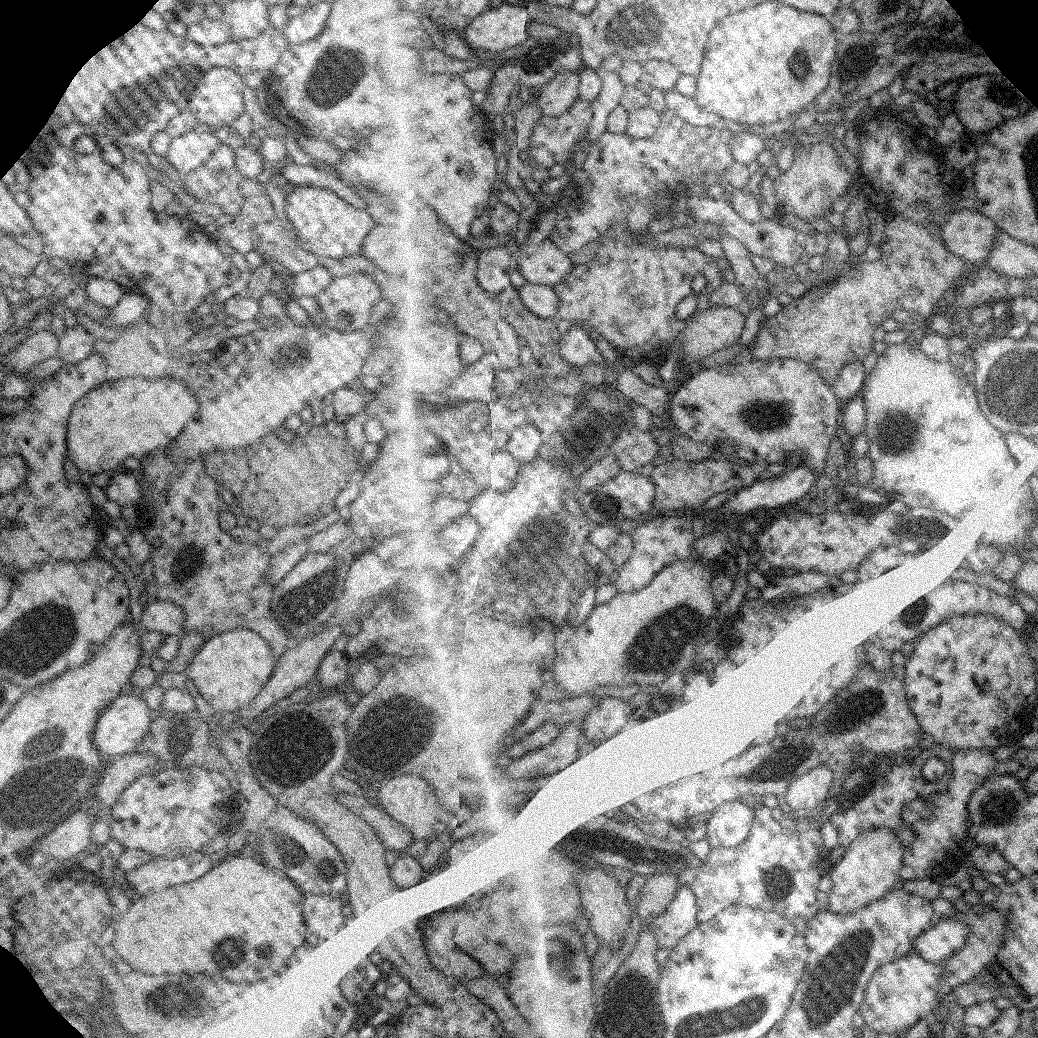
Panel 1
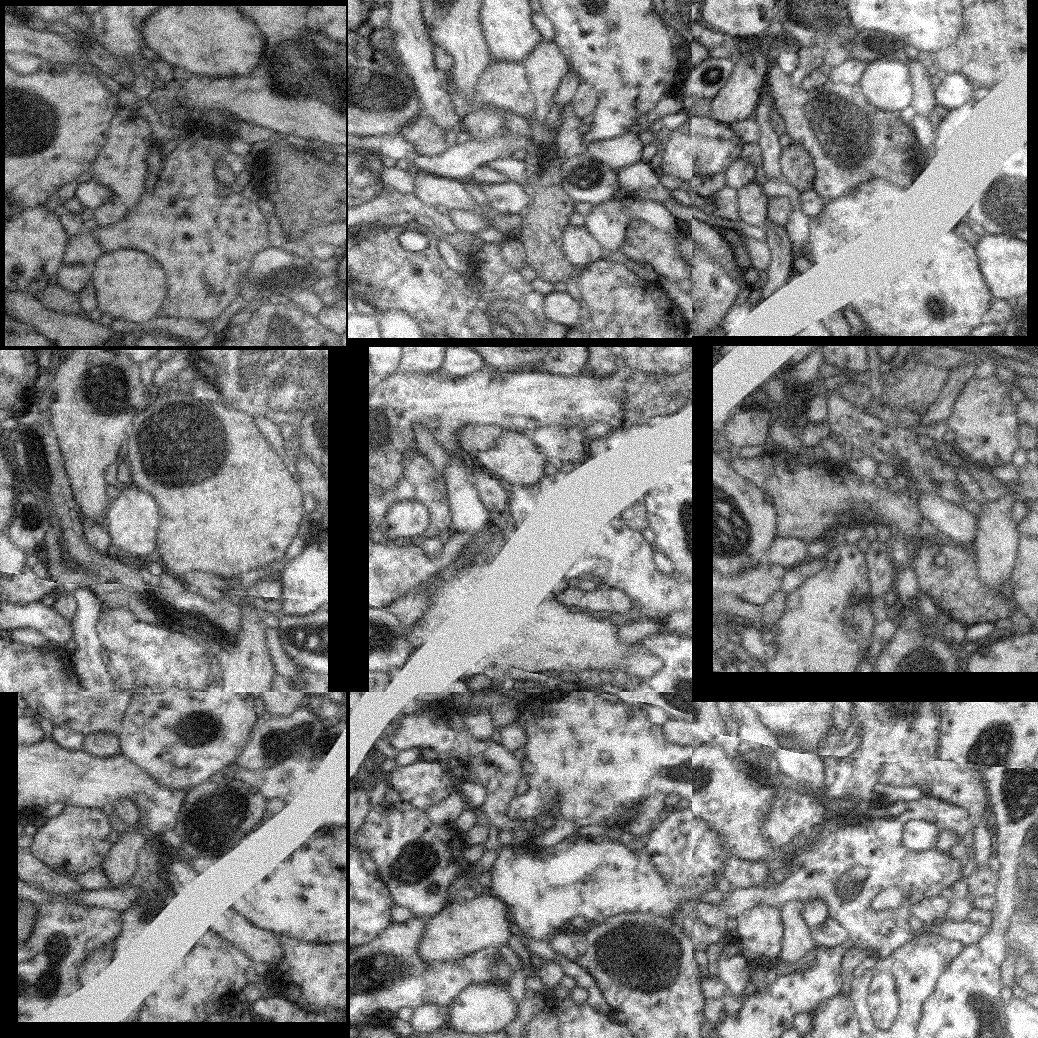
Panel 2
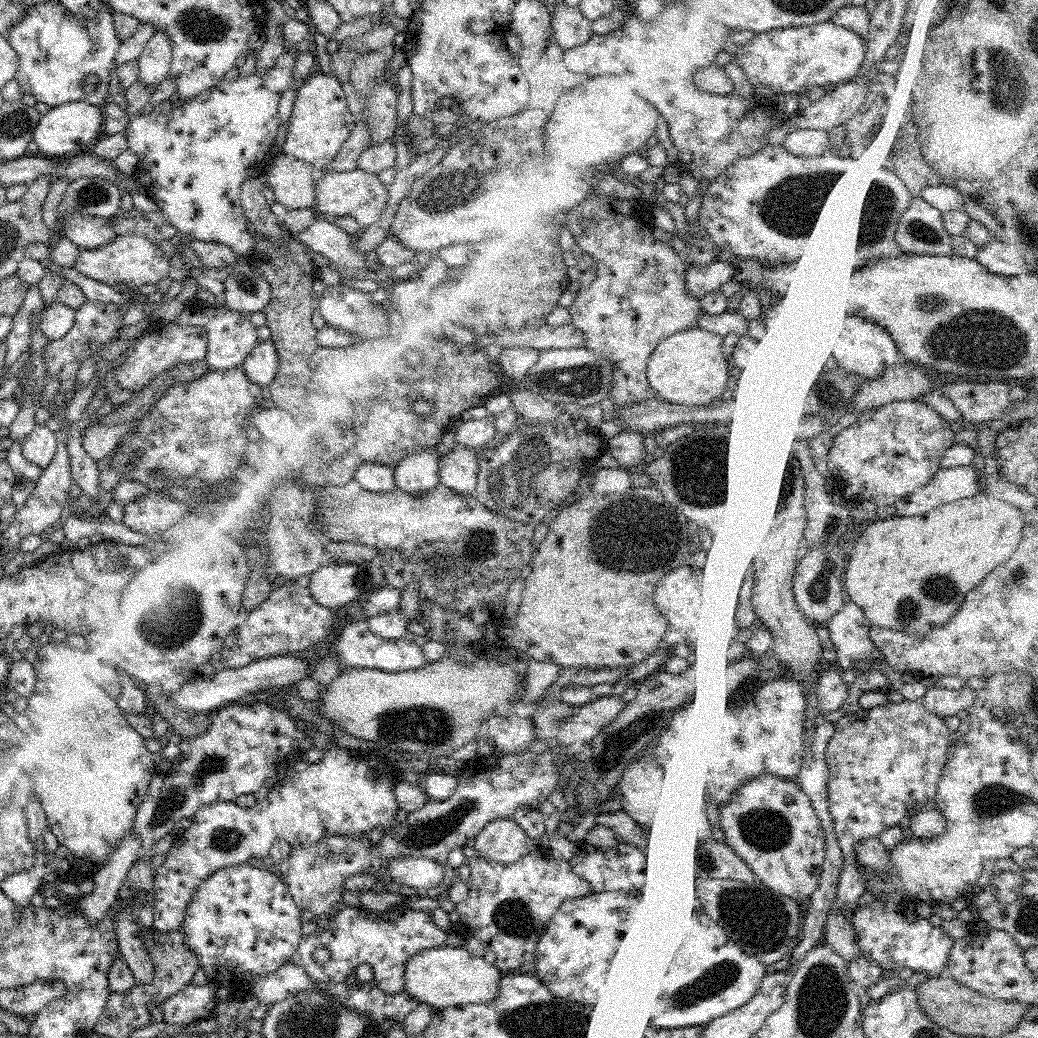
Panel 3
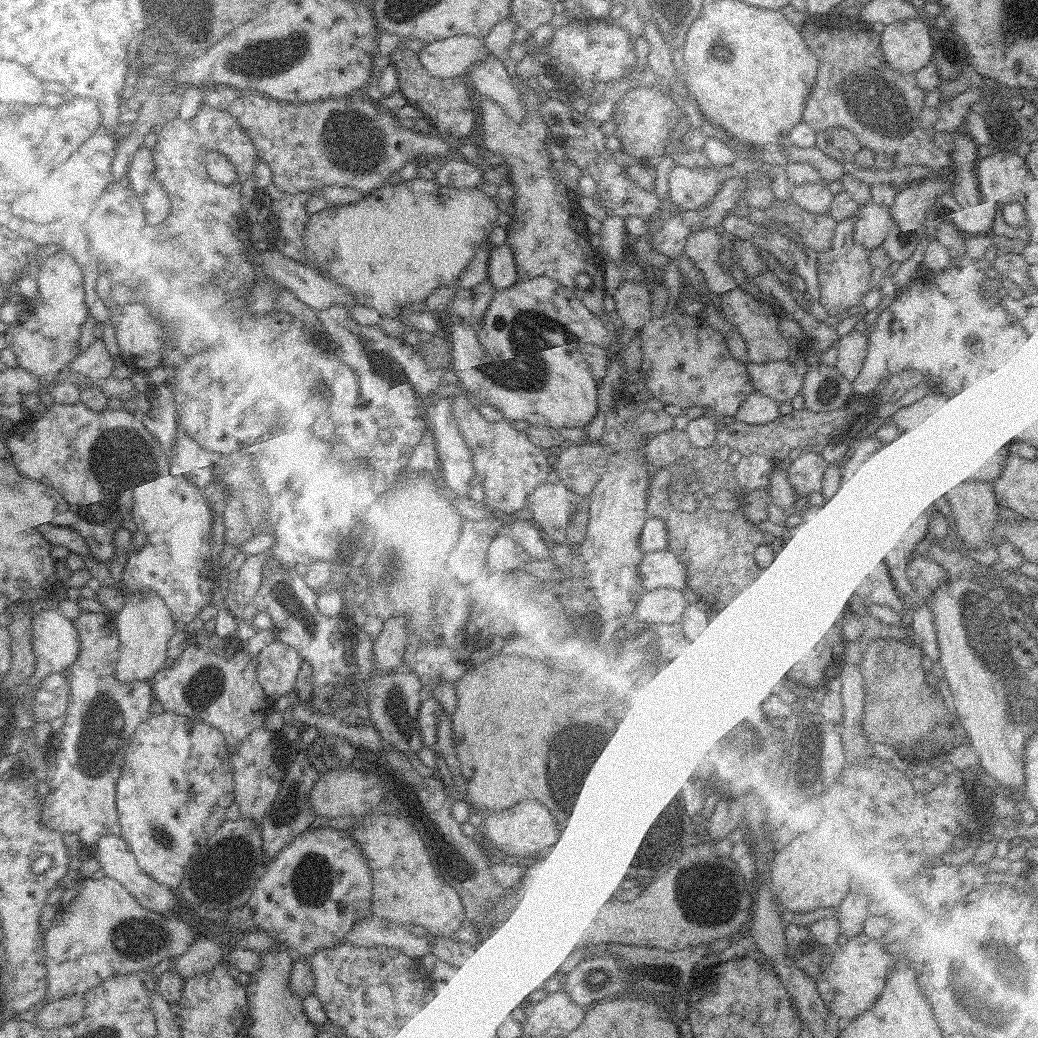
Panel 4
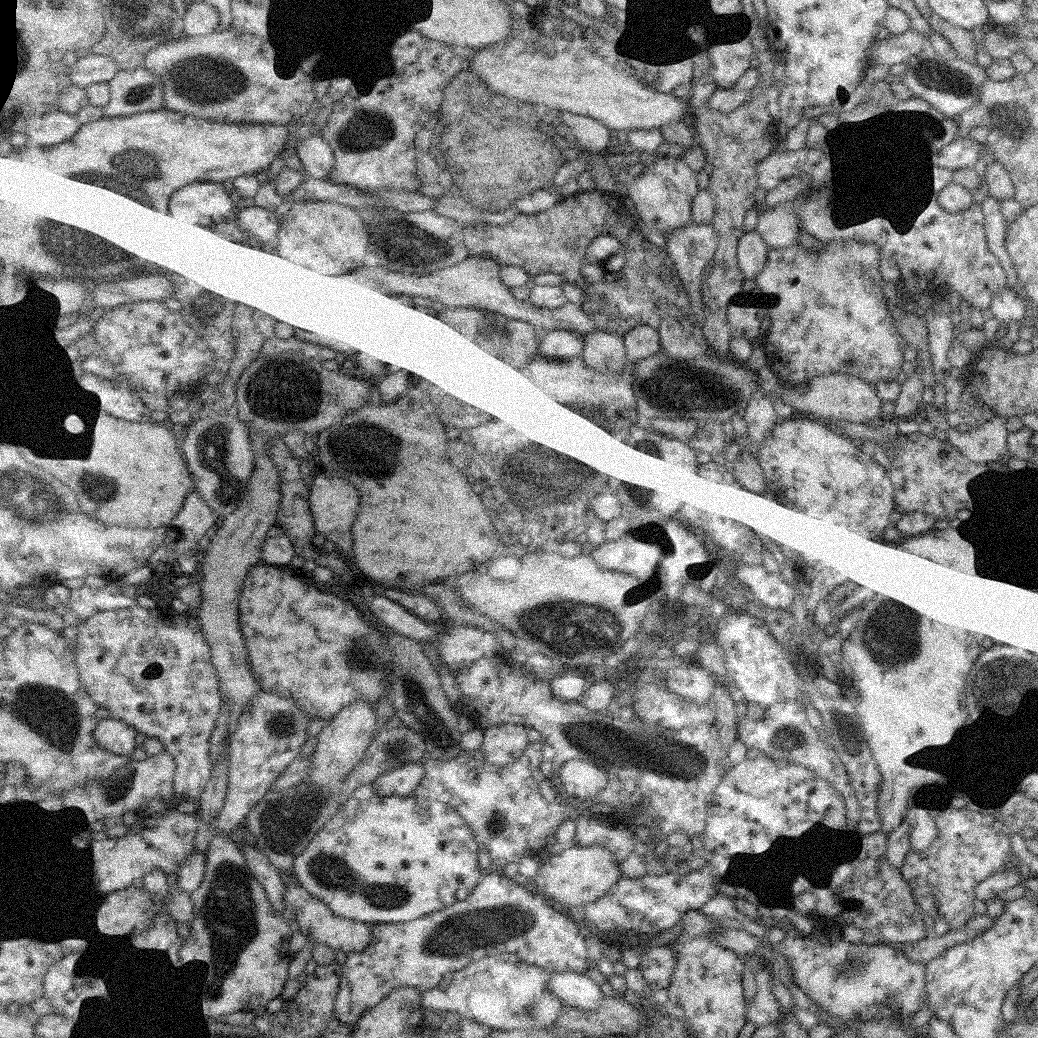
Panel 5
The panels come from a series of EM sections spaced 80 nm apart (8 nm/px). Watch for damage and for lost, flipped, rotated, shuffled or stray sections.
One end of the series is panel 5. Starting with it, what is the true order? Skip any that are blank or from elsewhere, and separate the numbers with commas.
5, 1, 3, 4, 2

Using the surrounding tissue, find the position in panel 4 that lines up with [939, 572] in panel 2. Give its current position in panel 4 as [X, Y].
[454, 114]

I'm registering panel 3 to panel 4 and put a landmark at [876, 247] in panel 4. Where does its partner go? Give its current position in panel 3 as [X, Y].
[107, 223]

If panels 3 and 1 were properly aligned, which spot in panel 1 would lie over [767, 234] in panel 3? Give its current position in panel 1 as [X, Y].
[84, 632]

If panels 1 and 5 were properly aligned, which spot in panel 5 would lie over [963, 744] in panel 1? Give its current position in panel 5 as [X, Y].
[721, 863]

